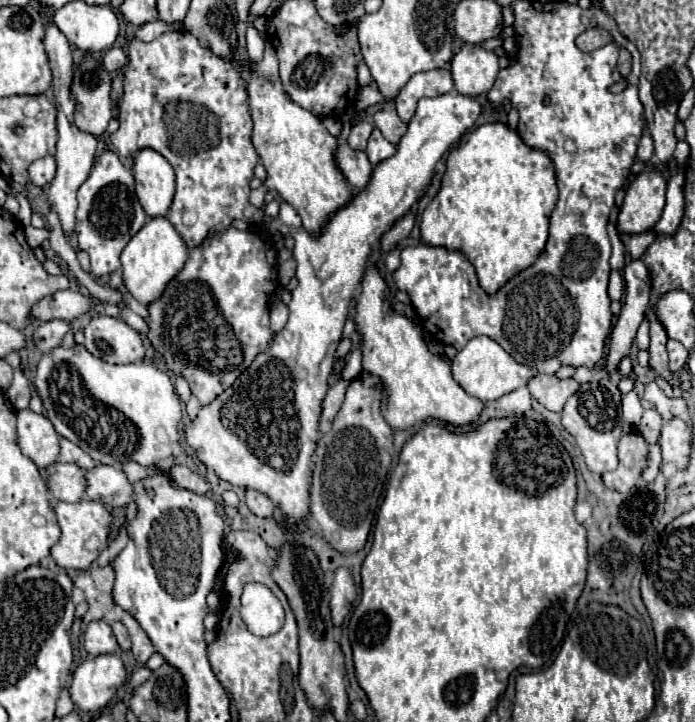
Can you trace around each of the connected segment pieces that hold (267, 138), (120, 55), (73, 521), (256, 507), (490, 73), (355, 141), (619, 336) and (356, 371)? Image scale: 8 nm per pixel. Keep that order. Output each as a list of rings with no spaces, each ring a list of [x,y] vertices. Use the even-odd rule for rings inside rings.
[[[270,44],[264,50],[264,60],[254,66],[254,72],[252,64],[242,66],[240,60],[236,62],[240,66],[242,78],[246,80],[248,102],[254,120],[252,142],[268,172],[268,178],[262,184],[262,188],[251,191],[250,204],[262,208],[266,193],[271,189],[278,190],[282,200],[286,200],[290,206],[296,208],[298,216],[302,218],[304,230],[308,234],[318,234],[322,232],[330,216],[334,216],[340,208],[344,208],[354,196],[354,190],[346,182],[336,162],[338,138],[332,136],[320,124],[318,116],[304,110],[296,102],[288,100],[286,92],[282,90],[282,82],[278,78],[278,58]]]
[[[110,48],[102,54],[102,64],[108,72],[116,72],[126,64],[126,54],[120,48]]]
[[[80,500],[76,504],[56,502],[54,512],[62,528],[60,542],[52,548],[54,562],[66,570],[88,570],[112,540],[112,514],[104,504],[92,500]]]
[[[246,490],[246,504],[248,504],[250,512],[260,516],[260,518],[270,518],[274,514],[272,500],[256,490]]]
[[[464,44],[450,62],[456,90],[468,96],[488,92],[498,76],[498,70],[498,56],[476,44]]]
[[[356,122],[350,130],[350,136],[348,136],[348,146],[354,148],[354,150],[366,150],[366,144],[368,144],[368,138],[372,134],[372,124],[368,122]]]
[[[632,260],[624,268],[624,306],[620,310],[618,322],[610,334],[608,358],[606,358],[606,374],[614,374],[620,366],[620,360],[632,356],[636,330],[644,320],[644,312],[650,302],[650,288],[648,288],[648,268],[642,260]]]
[[[356,349],[350,353],[345,368],[342,372],[342,378],[351,381],[362,372],[362,352],[360,349]]]

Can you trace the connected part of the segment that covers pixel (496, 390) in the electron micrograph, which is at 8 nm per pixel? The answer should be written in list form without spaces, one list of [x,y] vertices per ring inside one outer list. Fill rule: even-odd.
[[[476,336],[472,338],[452,360],[452,374],[458,380],[458,384],[474,398],[478,400],[498,400],[504,394],[526,386],[536,372],[524,364],[518,364],[498,342],[494,342],[488,336]]]

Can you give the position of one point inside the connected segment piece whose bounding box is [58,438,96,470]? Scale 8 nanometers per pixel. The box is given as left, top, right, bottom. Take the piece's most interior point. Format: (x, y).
(69, 452)

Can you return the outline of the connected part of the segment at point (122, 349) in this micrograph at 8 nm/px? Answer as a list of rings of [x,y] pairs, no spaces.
[[[106,314],[94,316],[84,328],[84,348],[108,364],[142,362],[146,356],[142,336],[122,318]]]

